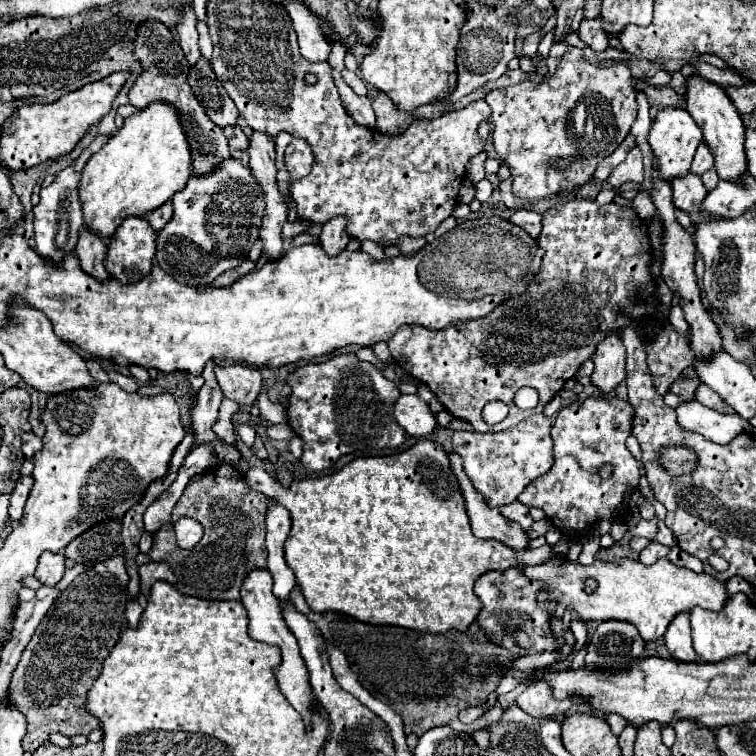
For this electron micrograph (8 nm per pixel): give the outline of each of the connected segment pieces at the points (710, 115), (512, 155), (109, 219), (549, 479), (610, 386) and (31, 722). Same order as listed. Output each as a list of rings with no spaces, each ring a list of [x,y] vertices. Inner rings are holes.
[[[700,76],[688,78],[688,92],[686,92],[686,110],[694,118],[694,122],[702,128],[702,142],[714,152],[714,168],[722,180],[740,180],[746,170],[746,154],[744,154],[745,128],[742,118],[738,116],[734,104],[722,90],[722,86],[708,82]]]
[[[570,48],[570,52],[562,56],[562,60],[560,60],[560,64],[558,64],[558,68],[556,68],[556,72],[554,72],[554,76],[550,80],[540,82],[540,84],[524,80],[524,82],[520,82],[516,86],[508,86],[508,88],[502,88],[502,90],[492,90],[492,92],[488,92],[486,102],[492,108],[490,120],[492,120],[494,150],[500,154],[500,158],[506,162],[506,166],[512,172],[512,192],[514,192],[514,196],[526,198],[526,200],[540,200],[540,198],[548,198],[548,196],[560,194],[564,190],[574,190],[574,188],[584,186],[594,176],[596,166],[600,164],[600,160],[604,160],[606,156],[610,156],[620,146],[620,142],[630,132],[630,128],[632,128],[632,124],[636,120],[636,114],[638,114],[636,92],[634,92],[634,82],[632,82],[632,76],[630,76],[630,68],[624,62],[612,62],[608,66],[592,66],[590,62],[586,62],[582,58],[582,50],[580,48]]]
[[[162,102],[150,104],[146,110],[140,110],[138,114],[126,118],[124,126],[86,162],[78,188],[84,226],[102,238],[112,238],[124,218],[146,216],[154,208],[160,208],[164,202],[172,200],[172,196],[188,184],[190,172],[192,172],[190,148],[176,108]]]
[[[592,396],[562,408],[552,426],[554,466],[546,476],[534,480],[518,500],[528,508],[542,508],[546,518],[568,540],[578,540],[600,520],[624,520],[626,492],[638,488],[640,480],[638,462],[626,448],[632,420],[632,406],[618,398]],[[606,464],[612,466],[612,474],[608,480],[602,480],[600,468]]]
[[[608,334],[600,344],[596,354],[592,356],[594,362],[594,372],[590,376],[590,382],[602,392],[602,394],[610,394],[614,392],[626,378],[624,372],[624,358],[626,358],[626,350],[624,344],[620,340],[620,336],[616,334]]]
[[[88,570],[80,574],[50,606],[46,616],[42,618],[40,626],[36,628],[30,644],[22,652],[22,658],[12,674],[8,700],[14,704],[24,716],[26,716],[26,736],[22,740],[22,746],[38,746],[36,740],[48,740],[48,734],[60,732],[64,736],[74,734],[90,734],[98,728],[98,720],[86,712],[84,702],[86,694],[92,688],[94,680],[102,672],[104,658],[118,642],[120,632],[124,630],[124,588],[118,584],[118,580],[108,572],[96,572]]]

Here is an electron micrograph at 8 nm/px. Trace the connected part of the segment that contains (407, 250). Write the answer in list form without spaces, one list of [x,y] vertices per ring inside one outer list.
[[[400,238],[398,250],[400,250],[404,256],[414,256],[414,252],[418,252],[424,244],[426,244],[424,238]]]

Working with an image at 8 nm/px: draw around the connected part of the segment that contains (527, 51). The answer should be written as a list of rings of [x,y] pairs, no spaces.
[[[534,32],[534,34],[530,34],[530,36],[524,40],[524,44],[522,44],[522,52],[520,52],[520,56],[534,58],[534,56],[538,54],[538,52],[536,52],[538,44],[540,44],[540,32]]]

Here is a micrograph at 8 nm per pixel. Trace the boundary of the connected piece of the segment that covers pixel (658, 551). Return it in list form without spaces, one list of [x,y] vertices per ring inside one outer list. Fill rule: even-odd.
[[[652,542],[650,546],[646,546],[642,552],[640,552],[640,562],[642,564],[654,564],[656,560],[660,560],[660,558],[664,558],[666,554],[668,554],[668,546],[662,546],[662,544],[658,544],[658,542]]]

